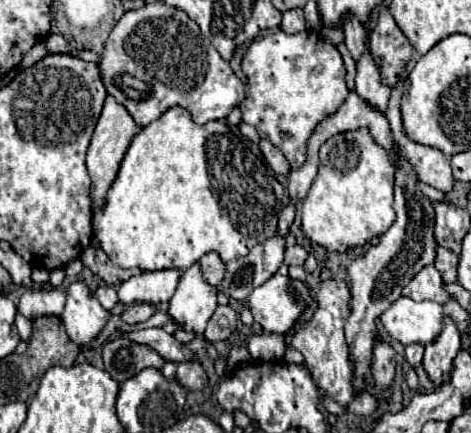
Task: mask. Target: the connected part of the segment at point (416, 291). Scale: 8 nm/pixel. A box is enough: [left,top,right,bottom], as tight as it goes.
[402,265,450,303]

